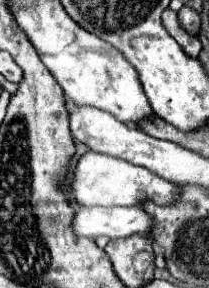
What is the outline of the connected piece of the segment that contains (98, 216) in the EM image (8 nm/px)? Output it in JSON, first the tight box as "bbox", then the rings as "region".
{"bbox":[73,205,151,239],"region":[[[75,205],[75,217],[73,217],[73,233],[77,237],[99,237],[107,235],[109,239],[117,237],[129,237],[133,233],[151,235],[151,217],[139,207],[99,207],[99,205]]]}

